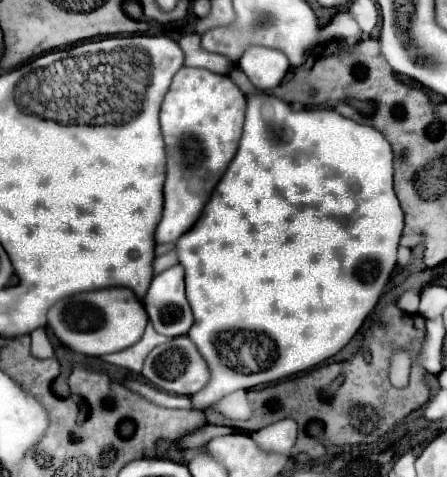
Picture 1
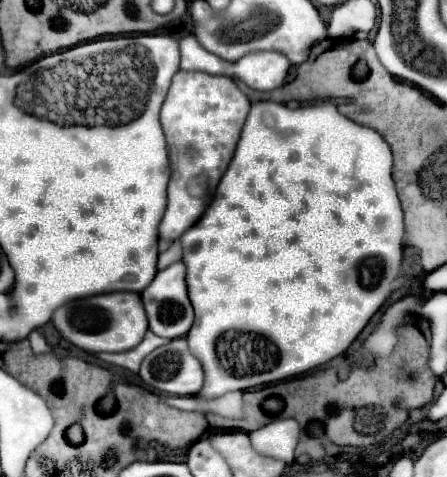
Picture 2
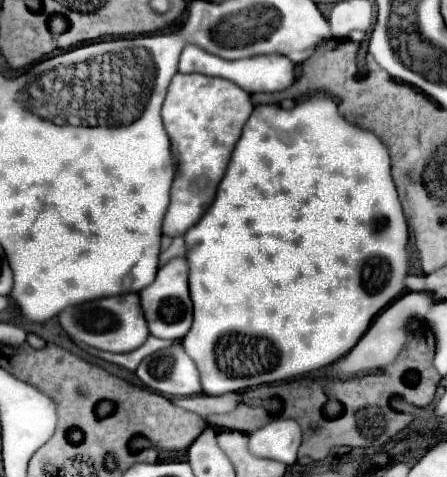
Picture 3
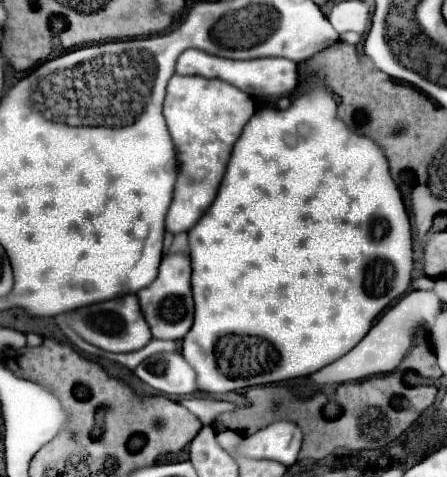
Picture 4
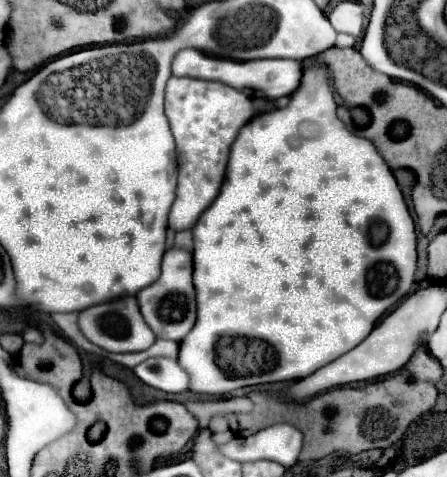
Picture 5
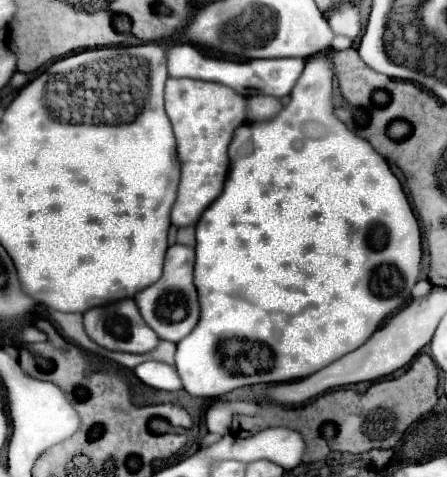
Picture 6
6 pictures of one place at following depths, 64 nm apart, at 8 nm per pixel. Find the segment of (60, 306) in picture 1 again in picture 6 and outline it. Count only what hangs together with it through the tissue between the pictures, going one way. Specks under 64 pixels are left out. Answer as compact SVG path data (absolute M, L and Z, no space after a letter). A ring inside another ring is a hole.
M132 298L118 300L112 304L106 304L106 306L98 306L98 308L90 308L88 312L84 312L84 330L98 346L102 346L106 350L116 350L116 352L144 354L144 352L150 352L152 348L156 348L156 344L158 344L156 332L152 332L152 328L148 328L148 324L144 324Z

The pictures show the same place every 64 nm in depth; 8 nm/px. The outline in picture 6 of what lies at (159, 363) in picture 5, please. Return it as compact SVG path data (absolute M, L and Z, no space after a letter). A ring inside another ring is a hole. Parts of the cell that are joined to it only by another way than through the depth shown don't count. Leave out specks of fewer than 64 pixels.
M156 360L142 362L140 366L134 368L134 374L146 386L152 386L156 390L174 392L174 390L180 390L182 388L182 380L180 380L176 368L170 366L170 364L166 364L166 362L156 362Z

